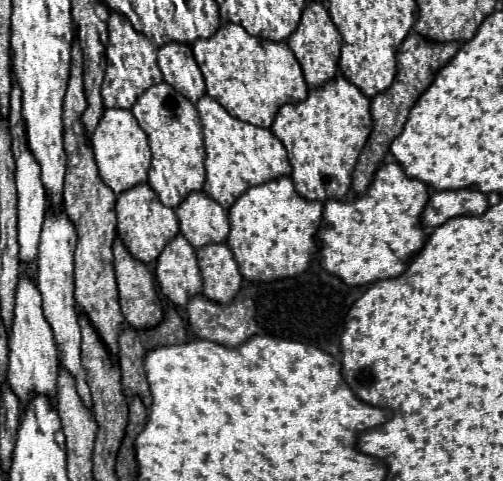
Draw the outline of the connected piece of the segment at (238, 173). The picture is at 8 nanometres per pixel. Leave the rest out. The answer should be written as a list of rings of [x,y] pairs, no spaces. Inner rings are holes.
[[[204,95],[196,103],[196,109],[204,129],[204,145],[206,145],[204,193],[214,201],[218,201],[226,211],[250,187],[250,183],[262,185],[276,177],[292,173],[284,145],[272,135],[270,129],[260,129],[228,115],[226,109],[208,95]]]

